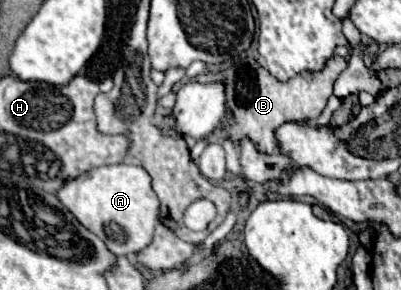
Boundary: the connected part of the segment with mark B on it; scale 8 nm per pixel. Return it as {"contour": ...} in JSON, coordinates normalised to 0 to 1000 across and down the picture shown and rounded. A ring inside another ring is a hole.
{"contour":[[[825,197],[810,217],[810,238],[800,245],[761,245],[756,259],[731,266],[716,286],[696,286],[686,266],[671,259],[656,231],[646,231],[641,210],[611,203],[591,210],[561,259],[561,321],[566,321],[566,355],[561,355],[561,410],[556,417],[556,452],[566,472],[591,493],[601,479],[631,486],[641,521],[651,528],[686,528],[691,521],[691,486],[686,486],[686,445],[701,438],[716,417],[761,417],[761,424],[786,424],[786,410],[800,397],[805,369],[815,362],[815,341],[830,328],[830,286],[845,266],[845,252],[865,231],[865,210],[855,197]]]}

